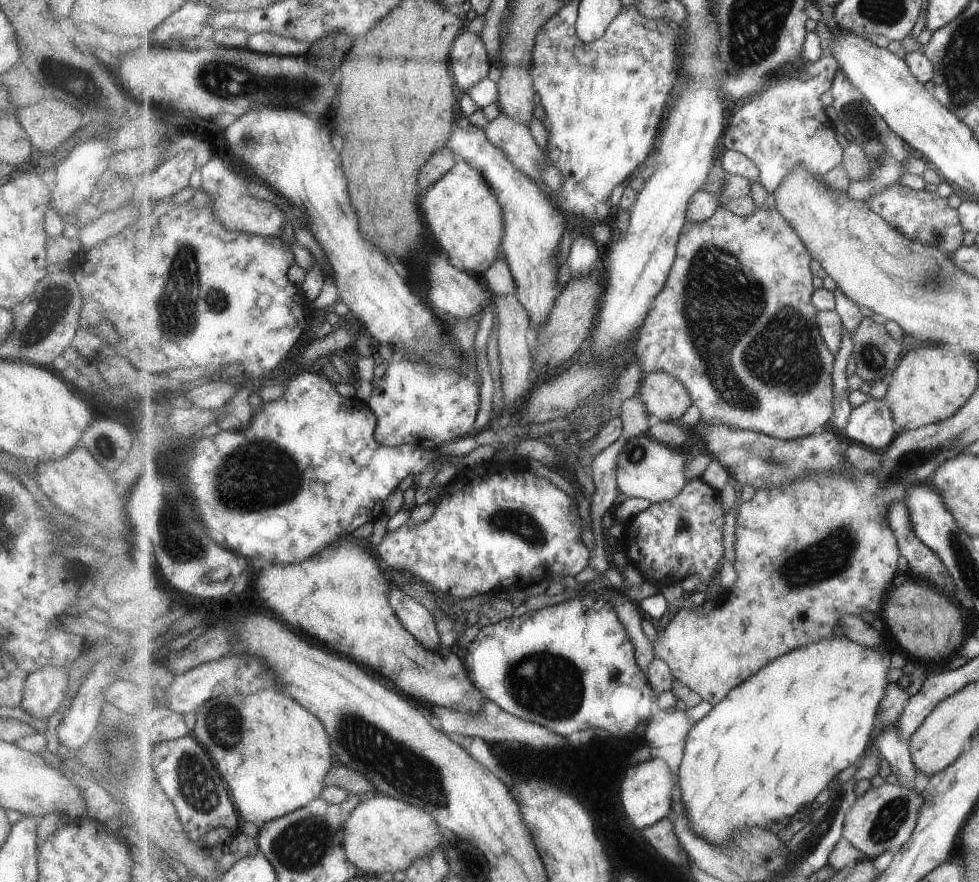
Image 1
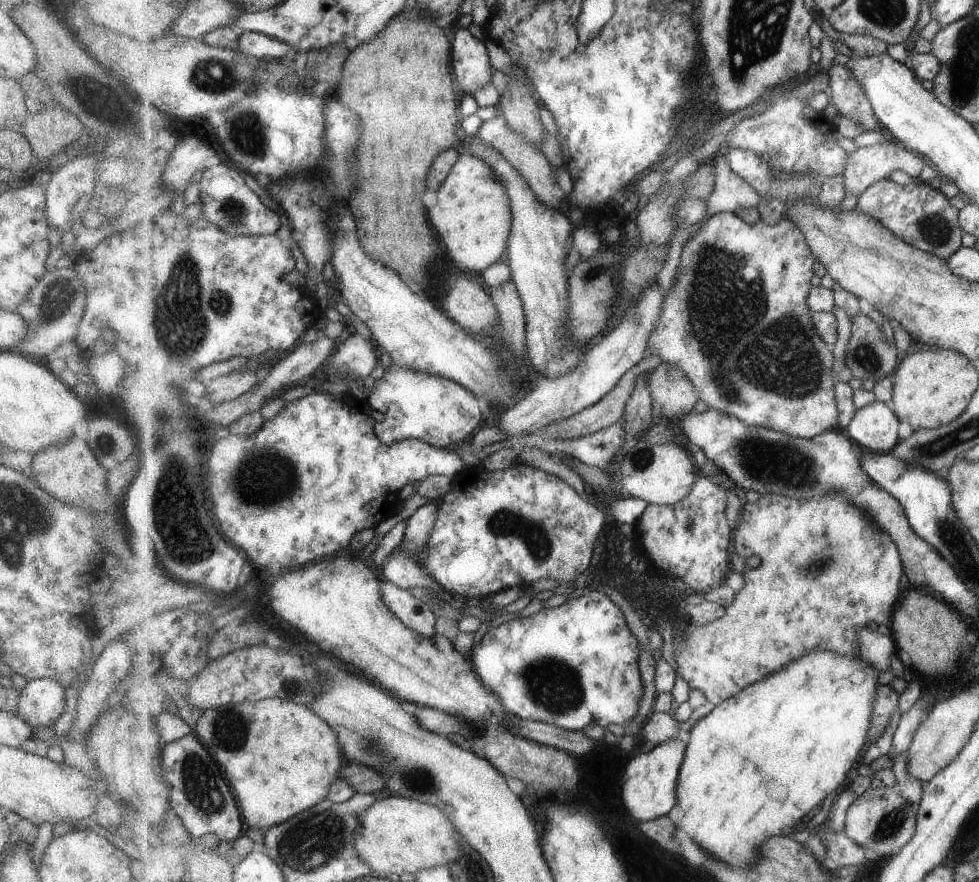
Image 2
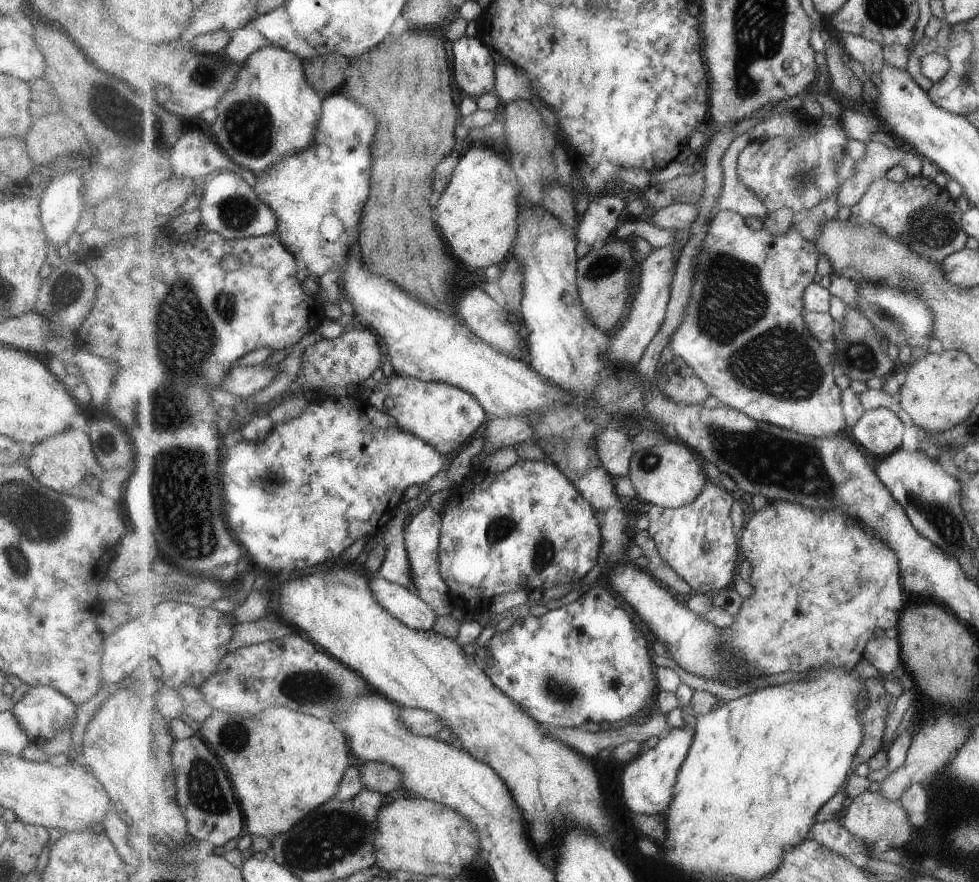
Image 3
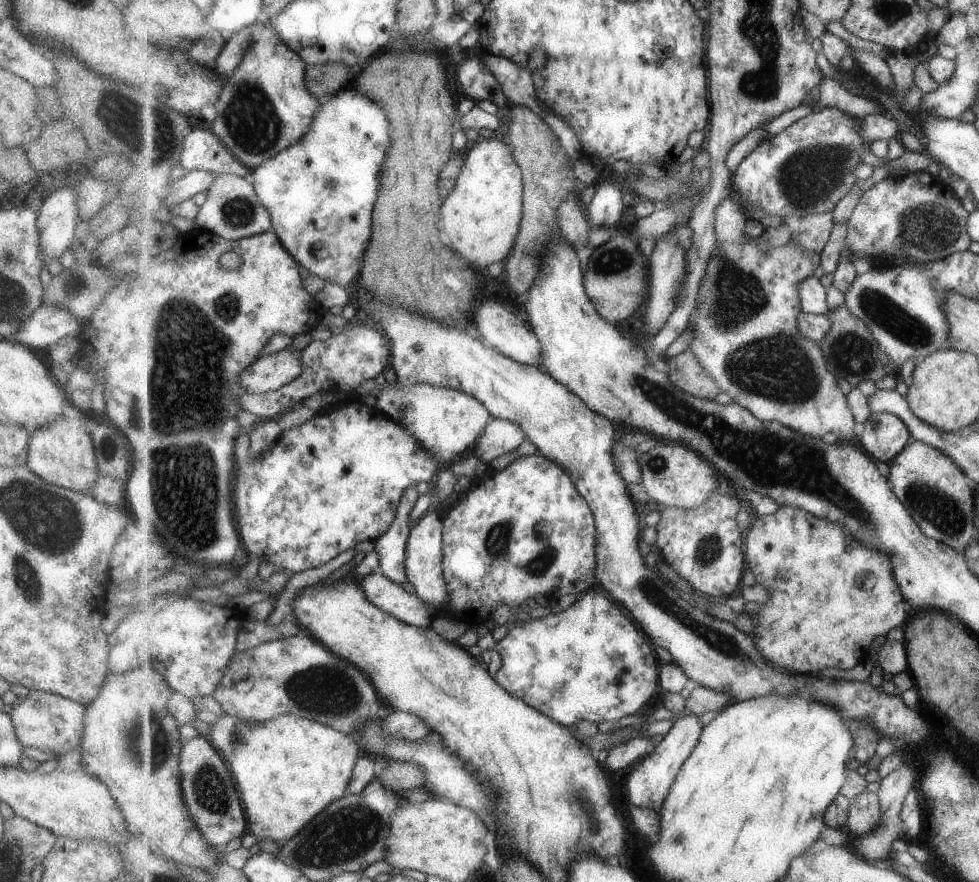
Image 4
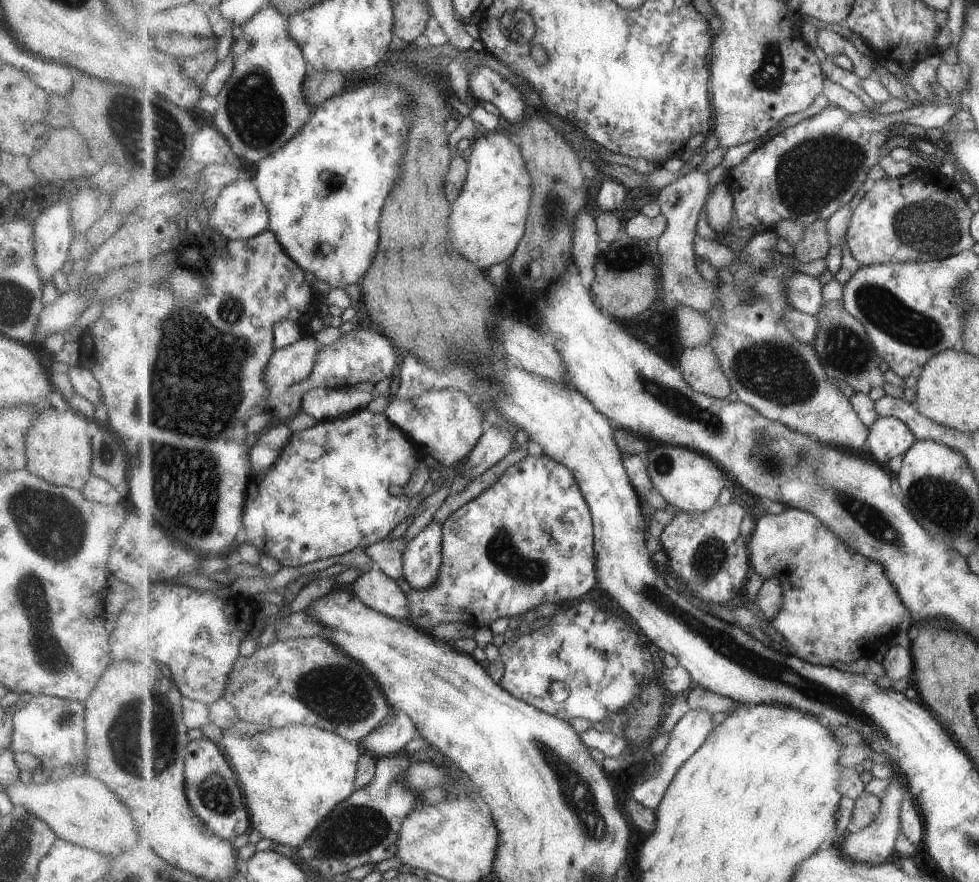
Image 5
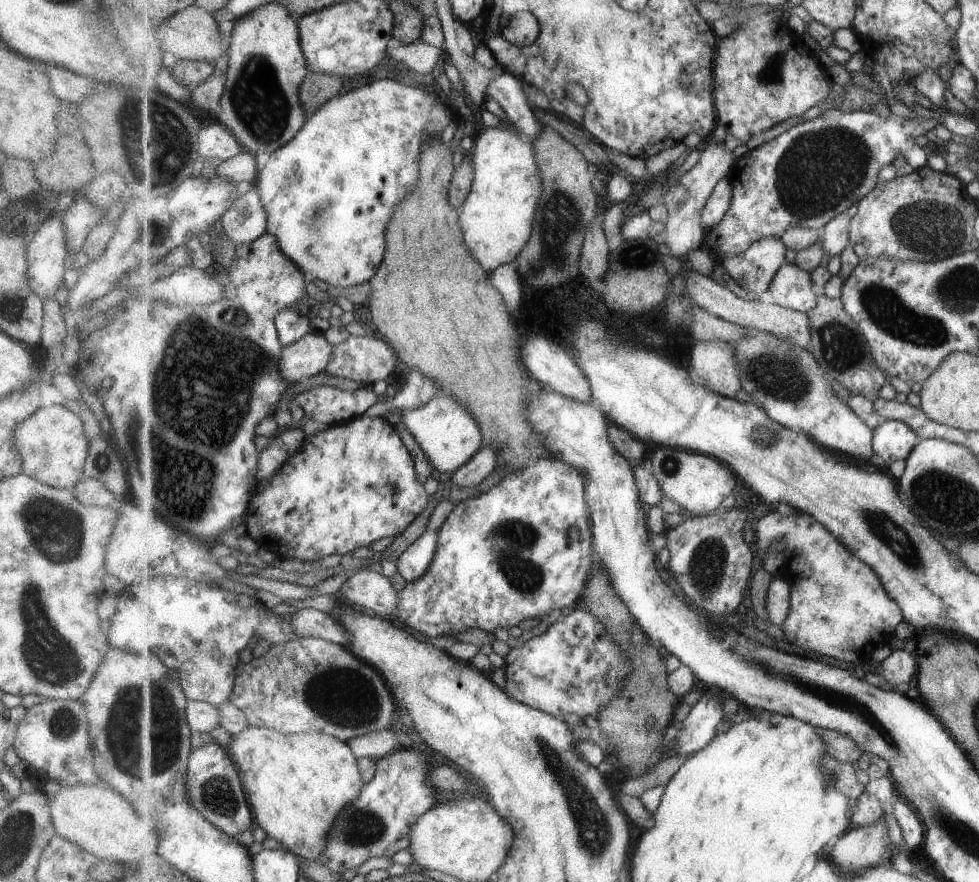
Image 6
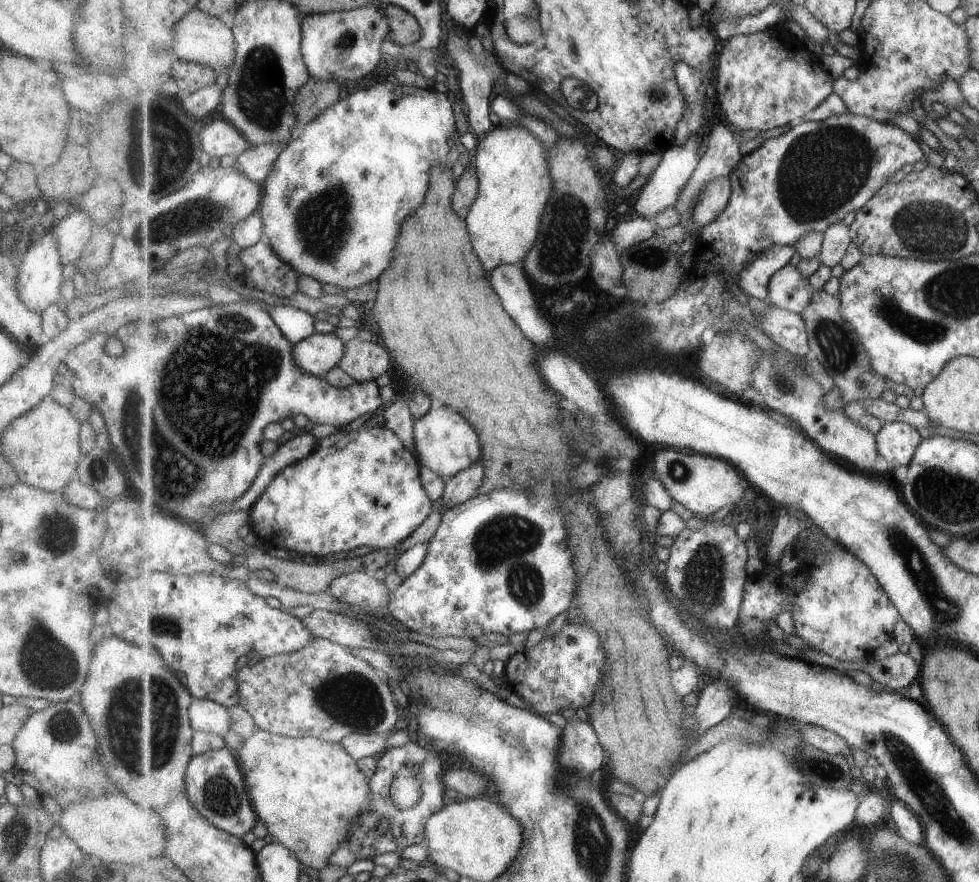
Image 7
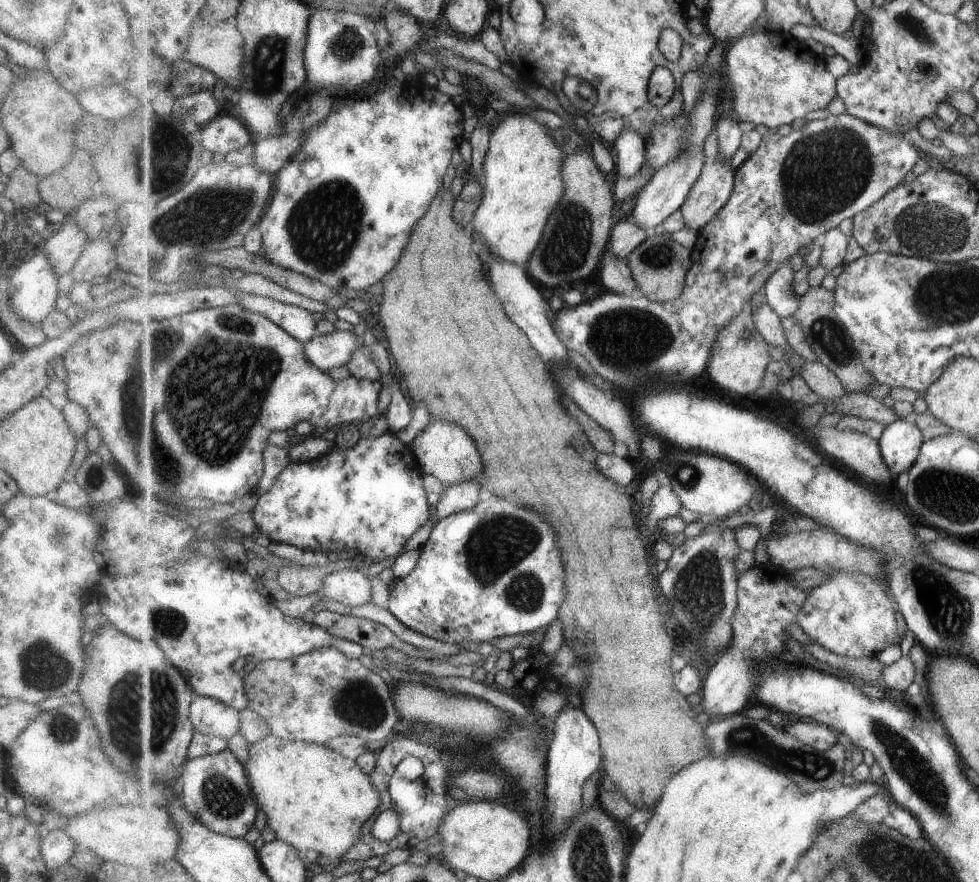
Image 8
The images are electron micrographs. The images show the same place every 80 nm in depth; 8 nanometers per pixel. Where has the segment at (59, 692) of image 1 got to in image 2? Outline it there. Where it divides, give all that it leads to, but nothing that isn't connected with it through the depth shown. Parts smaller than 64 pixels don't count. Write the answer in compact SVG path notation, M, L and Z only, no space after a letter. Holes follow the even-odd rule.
M31 679L18 694L14 713L24 720L32 732L38 728L52 728L65 706L64 688L51 679Z

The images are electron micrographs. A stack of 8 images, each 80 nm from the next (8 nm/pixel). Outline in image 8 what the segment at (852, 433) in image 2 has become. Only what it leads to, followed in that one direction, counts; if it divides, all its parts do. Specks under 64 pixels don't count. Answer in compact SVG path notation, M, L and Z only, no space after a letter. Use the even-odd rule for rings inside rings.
M911 418L897 419L885 429L878 441L883 458L895 477L908 472L925 444L923 432Z

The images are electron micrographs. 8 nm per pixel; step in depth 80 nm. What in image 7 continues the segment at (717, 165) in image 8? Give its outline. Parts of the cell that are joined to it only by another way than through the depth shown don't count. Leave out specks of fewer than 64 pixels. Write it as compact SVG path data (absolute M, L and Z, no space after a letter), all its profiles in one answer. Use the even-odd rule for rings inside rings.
M730 176L715 178L698 196L697 204L693 207L692 220L700 229L710 225L728 207L732 194Z

